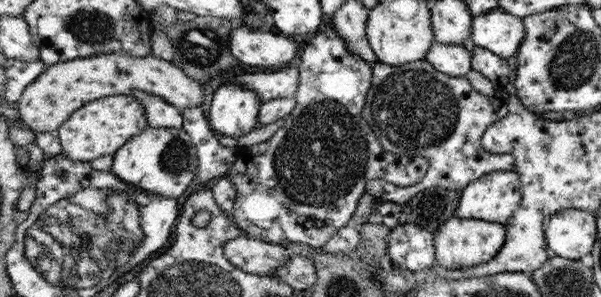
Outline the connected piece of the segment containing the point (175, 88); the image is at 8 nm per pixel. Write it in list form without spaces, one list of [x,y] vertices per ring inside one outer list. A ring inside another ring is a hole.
[[[110,53],[93,58],[78,58],[50,66],[34,82],[22,97],[19,106],[20,118],[35,132],[55,132],[87,103],[110,95],[126,95],[134,90],[146,90],[162,97],[183,112],[202,108],[206,103],[206,91],[193,76],[176,63],[156,57],[134,57],[130,53]]]

